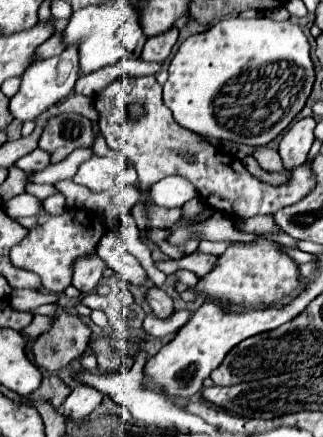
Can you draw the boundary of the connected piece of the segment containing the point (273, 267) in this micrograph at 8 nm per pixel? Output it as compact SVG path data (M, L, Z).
M261 238L251 244L229 246L227 252L223 256L219 256L217 266L199 280L195 290L183 292L181 300L193 302L197 296L207 294L209 298L225 300L229 304L239 304L239 306L247 306L247 308L249 306L271 306L295 290L295 286L299 284L297 278L299 278L297 264L289 256L279 252L275 242Z

